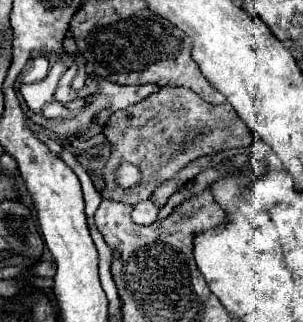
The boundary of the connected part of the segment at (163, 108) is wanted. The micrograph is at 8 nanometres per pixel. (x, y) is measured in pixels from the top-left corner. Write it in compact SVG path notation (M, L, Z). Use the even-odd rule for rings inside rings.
M162 86L144 102L138 102L124 110L116 110L116 114L112 114L108 120L104 134L110 140L112 150L102 170L104 190L100 190L100 196L102 200L112 198L116 202L132 206L150 198L160 184L174 178L184 166L188 166L196 158L216 154L222 150L250 146L254 138L246 124L238 118L238 114L234 114L234 108L228 102L214 106L210 102L204 102L198 94L194 94L188 88L172 86ZM124 160L136 164L142 170L142 180L136 188L124 190L112 178L114 170Z

